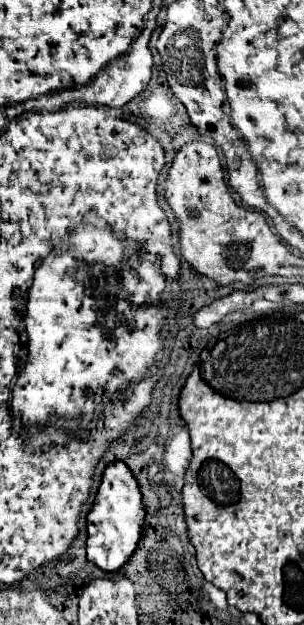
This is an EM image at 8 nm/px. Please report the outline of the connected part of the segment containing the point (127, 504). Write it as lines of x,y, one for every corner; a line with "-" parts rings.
123,461
107,465
97,499
87,515
87,559
105,573
119,571
135,553
143,537
143,523
145,503
131,469

